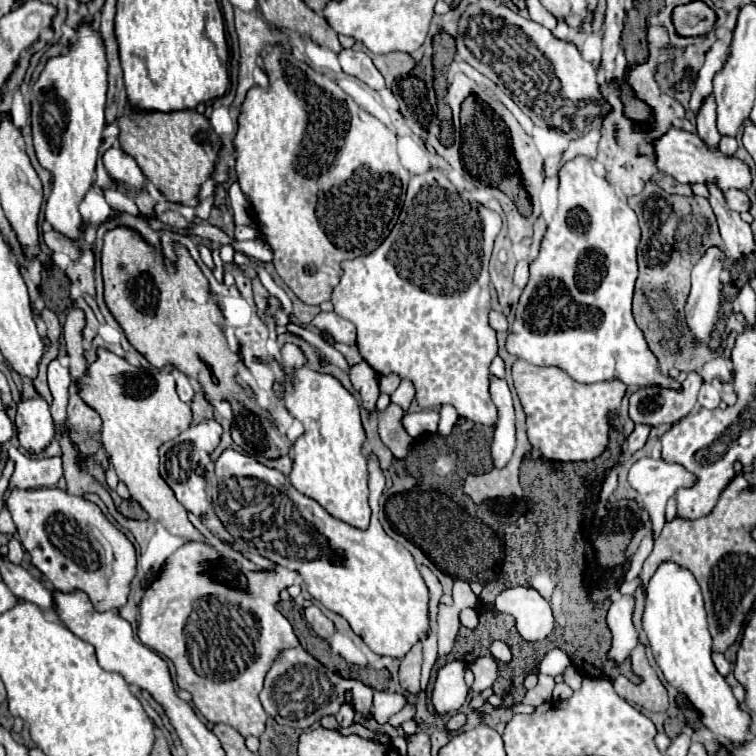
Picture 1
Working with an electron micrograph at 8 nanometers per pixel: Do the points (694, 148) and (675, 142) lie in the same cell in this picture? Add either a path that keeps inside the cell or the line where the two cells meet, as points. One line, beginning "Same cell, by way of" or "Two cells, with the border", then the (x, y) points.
Same cell, by way of (685, 148)

